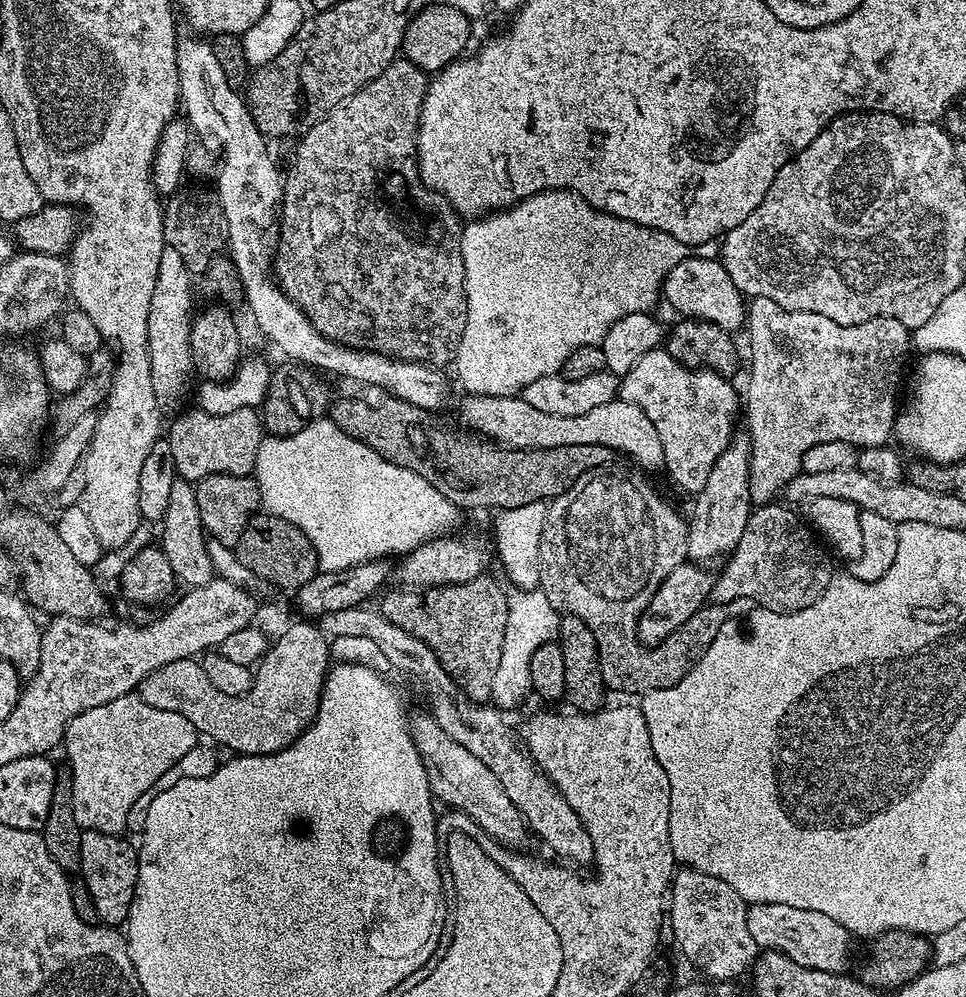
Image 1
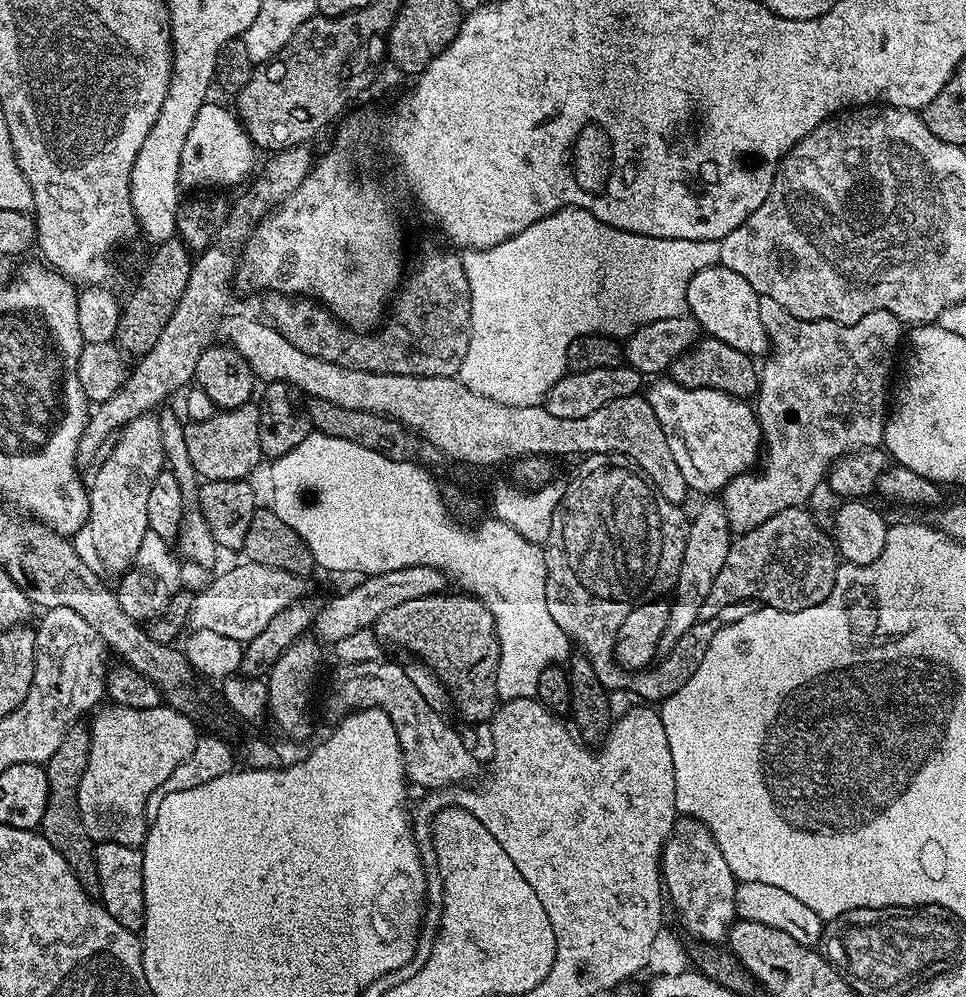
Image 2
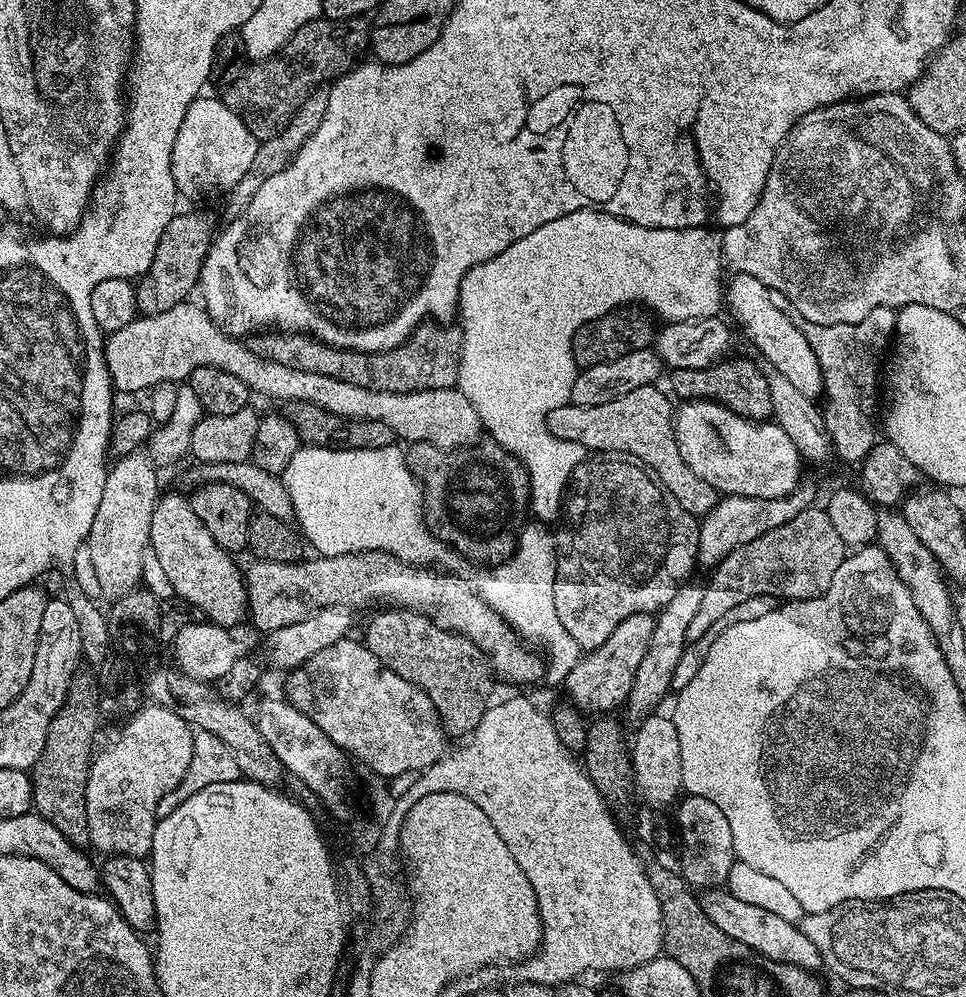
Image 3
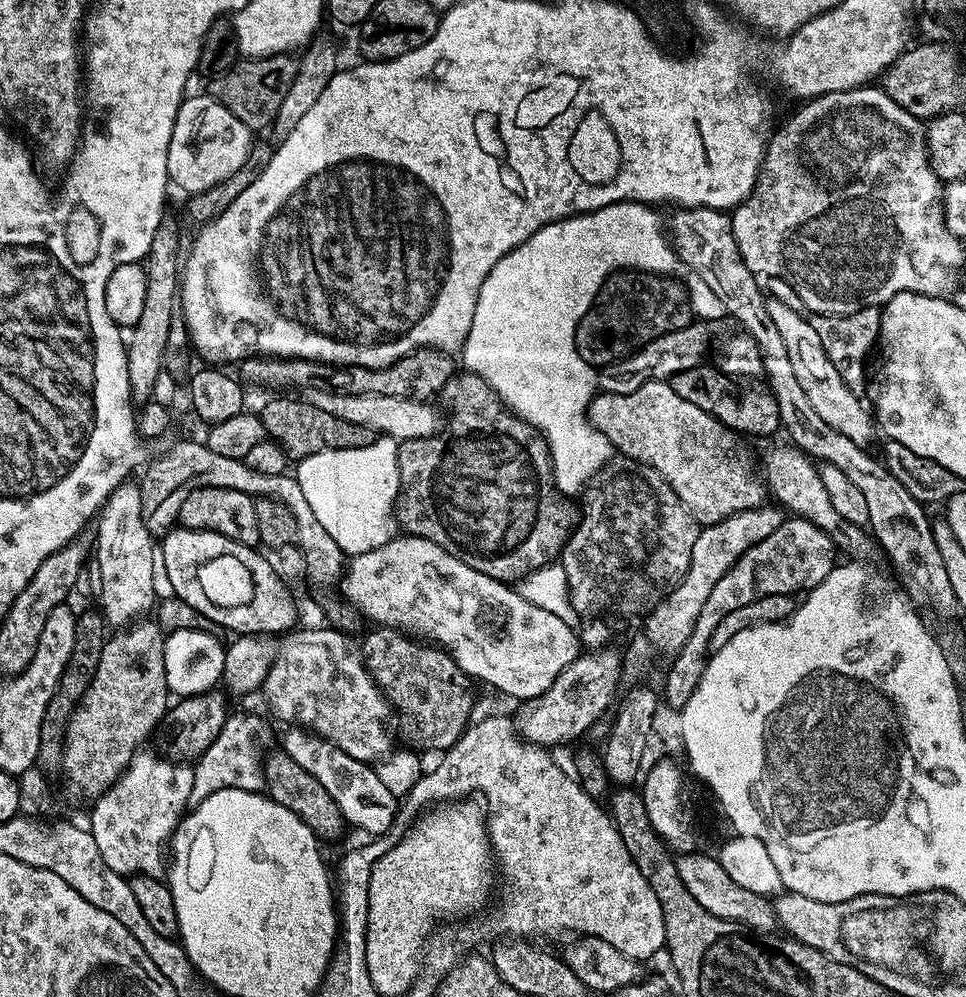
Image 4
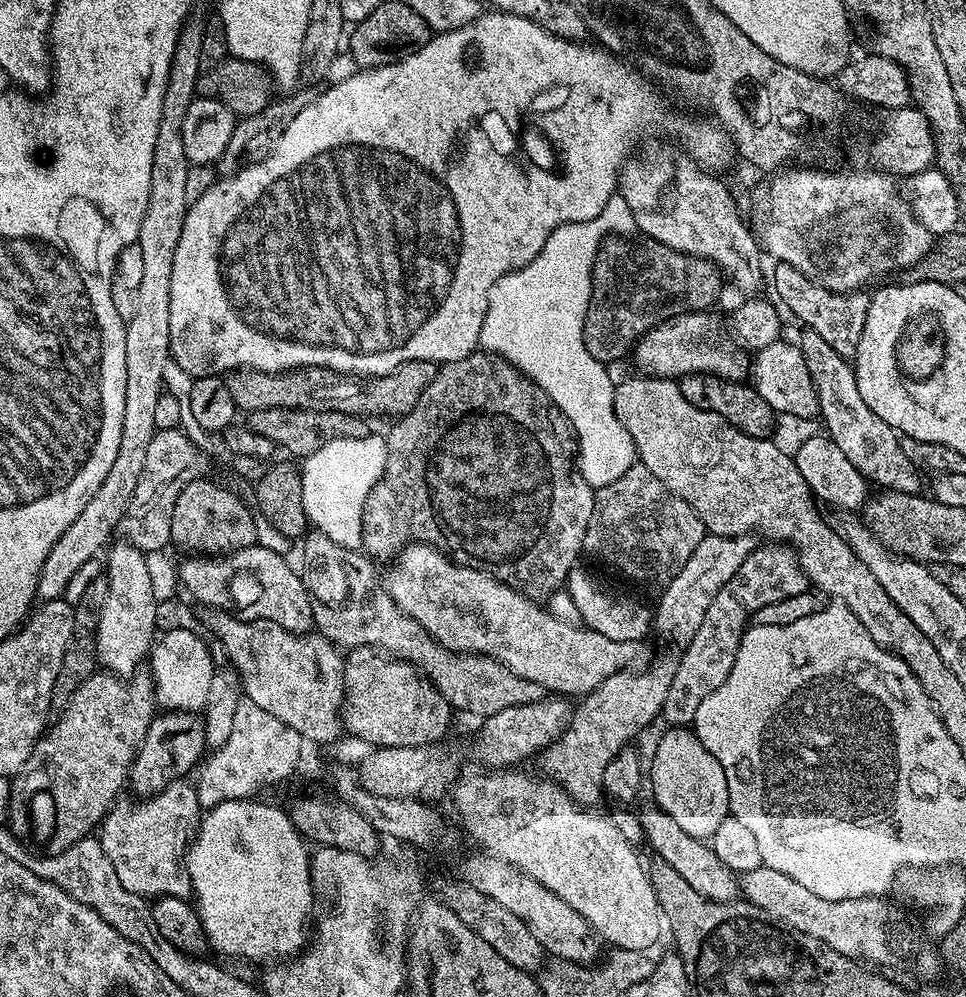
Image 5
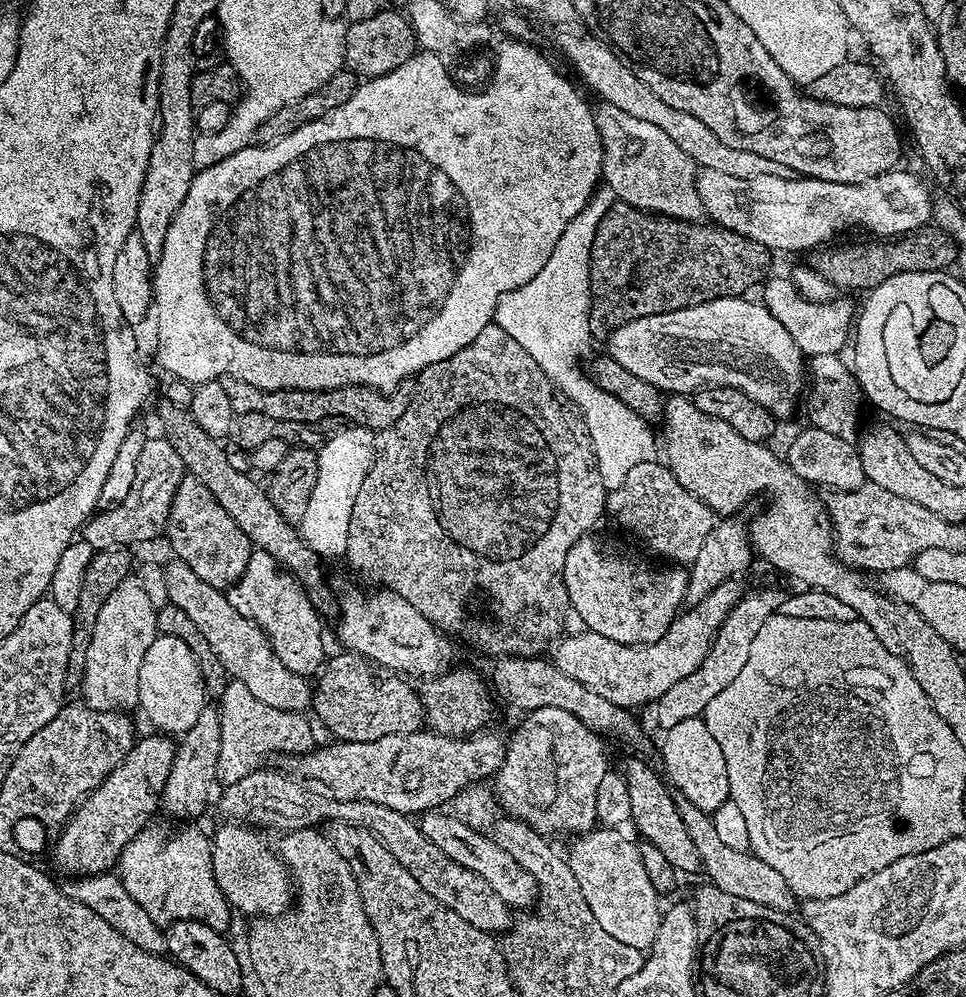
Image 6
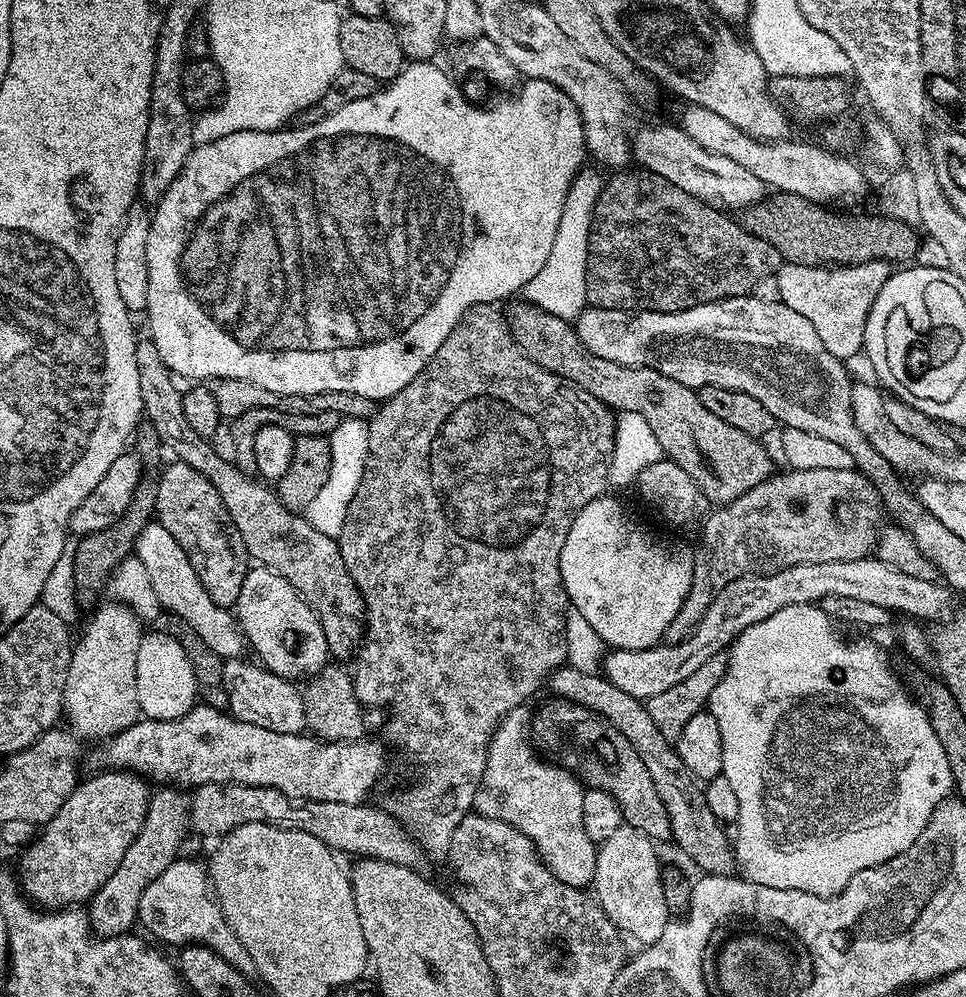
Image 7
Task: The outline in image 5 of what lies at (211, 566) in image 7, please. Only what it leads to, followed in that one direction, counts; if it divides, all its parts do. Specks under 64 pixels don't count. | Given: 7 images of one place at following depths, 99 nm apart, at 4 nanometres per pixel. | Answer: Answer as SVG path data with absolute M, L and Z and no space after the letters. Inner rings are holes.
M205 478L190 482L186 490L178 494L178 502L174 502L172 544L185 548L185 553L207 554L212 558L253 547L257 543L257 517L253 509L248 509L230 489L220 484L211 484L210 481Z

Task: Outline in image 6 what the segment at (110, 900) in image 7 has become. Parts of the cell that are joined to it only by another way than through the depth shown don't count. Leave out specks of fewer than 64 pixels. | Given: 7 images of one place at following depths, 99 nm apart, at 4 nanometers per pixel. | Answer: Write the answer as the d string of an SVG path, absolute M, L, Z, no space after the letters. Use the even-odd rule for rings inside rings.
M206 706L198 714L198 722L179 737L174 754L174 766L170 766L170 778L166 778L162 797L163 811L177 812L180 816L196 816L208 804L208 791L217 783L216 767L220 753L220 713L215 707Z

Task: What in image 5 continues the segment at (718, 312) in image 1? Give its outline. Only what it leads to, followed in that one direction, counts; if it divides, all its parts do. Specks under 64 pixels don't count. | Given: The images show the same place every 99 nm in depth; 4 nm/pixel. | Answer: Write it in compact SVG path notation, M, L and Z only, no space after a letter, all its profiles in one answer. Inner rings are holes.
M811 330L805 331L805 333L804 337L799 338L798 345L805 356L805 364L809 367L813 378L817 400L820 403L818 416L820 420L824 419L824 424L828 427L825 428L826 435L842 449L842 454L846 454L846 458L850 458L850 462L854 462L854 466L858 466L858 470L865 478L874 484L875 482L881 484L881 489L889 492L919 493L921 491L921 473L903 452L900 445L901 437L896 429L886 422L882 422L882 418L878 418L878 414L874 414L874 410L870 410L870 406L866 406L866 402L862 402L862 394L858 394L855 367L845 357L840 356L838 350L834 350L834 346L830 346L830 342L826 342L826 338L822 338Z

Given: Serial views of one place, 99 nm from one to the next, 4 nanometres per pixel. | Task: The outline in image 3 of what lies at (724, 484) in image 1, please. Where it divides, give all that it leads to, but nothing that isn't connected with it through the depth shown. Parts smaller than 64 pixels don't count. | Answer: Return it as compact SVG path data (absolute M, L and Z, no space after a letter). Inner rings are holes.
M685 582L674 594L674 598L670 598L670 602L666 602L666 606L655 613L654 634L650 634L650 646L646 646L646 654L642 658L642 663L638 665L638 674L634 674L634 686L630 686L630 694L626 701L626 709L628 708L629 714L633 716L633 721L639 722L659 709L656 707L663 702L664 695L667 694L668 687L680 668L684 647L689 647L686 630L690 630L690 622L702 602L704 593L699 583L692 583Z

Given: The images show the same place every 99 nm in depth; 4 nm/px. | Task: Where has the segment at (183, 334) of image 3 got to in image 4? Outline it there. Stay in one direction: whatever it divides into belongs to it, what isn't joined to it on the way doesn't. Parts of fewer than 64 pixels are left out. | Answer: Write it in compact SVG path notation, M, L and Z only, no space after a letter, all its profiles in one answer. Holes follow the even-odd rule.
M314 388L307 393L306 399L314 406L318 406L318 410L326 410L326 414L334 414L334 418L354 422L357 426L366 426L379 435L394 438L397 442L433 436L442 427L442 416L441 413L440 416L436 413L435 403L412 400L409 396L406 398L394 398L382 394L350 394L347 396Z

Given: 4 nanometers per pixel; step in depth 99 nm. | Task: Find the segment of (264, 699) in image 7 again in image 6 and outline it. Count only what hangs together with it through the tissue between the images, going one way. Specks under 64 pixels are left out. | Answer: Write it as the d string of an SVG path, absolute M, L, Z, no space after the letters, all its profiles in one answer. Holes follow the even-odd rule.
M229 679L224 692L218 697L218 711L220 713L220 753L218 754L216 779L221 785L233 784L238 782L238 778L246 778L246 774L256 771L261 763L260 755L263 752L307 754L317 747L318 740L312 733L313 721L311 719L308 721L304 712L287 712L268 706L266 702L260 702L258 698L254 698L254 694L250 694L250 690L246 690L246 686L242 686L242 682L237 680Z

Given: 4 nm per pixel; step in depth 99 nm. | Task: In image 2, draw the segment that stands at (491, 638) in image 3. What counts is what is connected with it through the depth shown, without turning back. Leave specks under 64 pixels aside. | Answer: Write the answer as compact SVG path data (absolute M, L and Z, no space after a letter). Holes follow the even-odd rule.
M243 563L226 569L221 576L214 577L200 593L197 591L193 595L188 619L191 631L214 630L214 634L246 642L254 638L254 634L262 634L262 630L270 626L270 618L274 618L274 614L286 610L305 595L305 577L295 576L274 566Z

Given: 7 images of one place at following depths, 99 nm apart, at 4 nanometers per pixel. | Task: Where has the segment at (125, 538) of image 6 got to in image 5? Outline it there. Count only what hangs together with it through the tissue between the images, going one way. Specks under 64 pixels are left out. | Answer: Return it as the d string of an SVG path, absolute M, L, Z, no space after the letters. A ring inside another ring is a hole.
M179 427L162 429L150 438L142 478L138 478L138 490L134 490L134 498L120 521L119 531L124 532L123 539L145 554L165 551L172 544L174 502L178 502L178 494L182 494L190 482L203 480L209 475L203 450L188 440L182 431Z

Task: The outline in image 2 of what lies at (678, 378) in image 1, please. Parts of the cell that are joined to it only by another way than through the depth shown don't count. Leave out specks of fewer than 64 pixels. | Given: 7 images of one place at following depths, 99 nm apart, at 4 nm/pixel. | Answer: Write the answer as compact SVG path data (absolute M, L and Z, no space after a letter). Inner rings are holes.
M671 378L660 381L661 384L654 385L646 392L646 398L662 426L662 434L666 434L666 446L670 446L670 454L674 454L674 462L678 462L678 470L682 470L682 478L693 493L719 493L735 476L749 471L761 459L760 423L756 420L753 405L747 399L731 396L722 390L678 386Z

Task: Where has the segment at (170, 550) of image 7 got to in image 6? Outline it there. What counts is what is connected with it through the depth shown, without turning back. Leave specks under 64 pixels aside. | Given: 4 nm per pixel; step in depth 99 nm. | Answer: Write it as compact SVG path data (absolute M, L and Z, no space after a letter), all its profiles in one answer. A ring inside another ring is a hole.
M175 558L169 560L169 564L163 565L168 603L180 607L193 620L194 626L198 626L202 638L210 642L210 650L214 650L222 666L226 666L229 677L242 682L254 698L268 706L287 712L304 712L312 703L313 685L278 662L278 654L274 654L264 631L250 618L238 614L221 589L210 586L210 582L202 582L186 562Z

